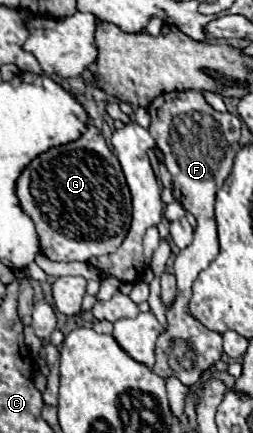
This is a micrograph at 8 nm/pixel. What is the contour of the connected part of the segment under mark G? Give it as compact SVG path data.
M87 125L87 131L77 141L53 147L47 153L33 159L17 181L17 197L23 211L35 223L41 241L41 253L51 261L89 261L91 257L115 253L121 247L125 233L129 233L133 213L131 193L125 185L125 175L121 173L117 157L107 147L107 141L95 125Z

